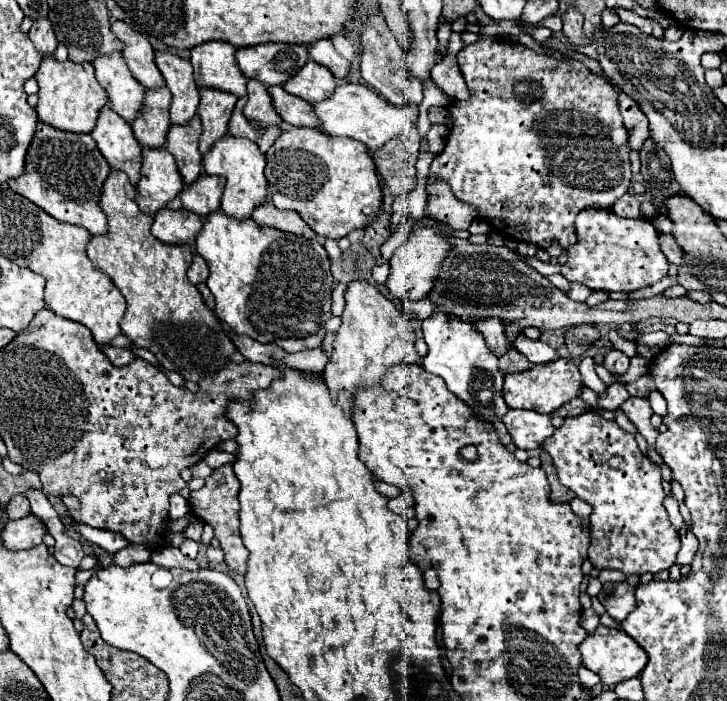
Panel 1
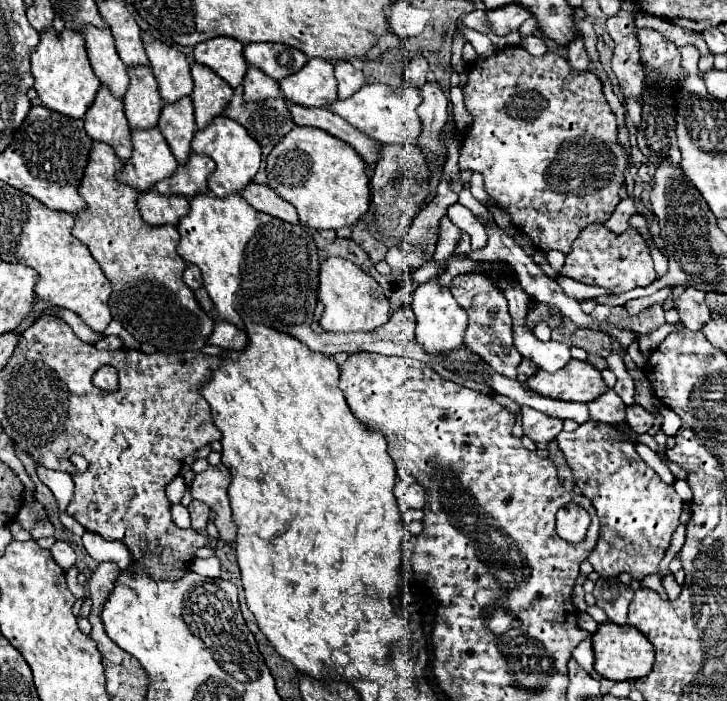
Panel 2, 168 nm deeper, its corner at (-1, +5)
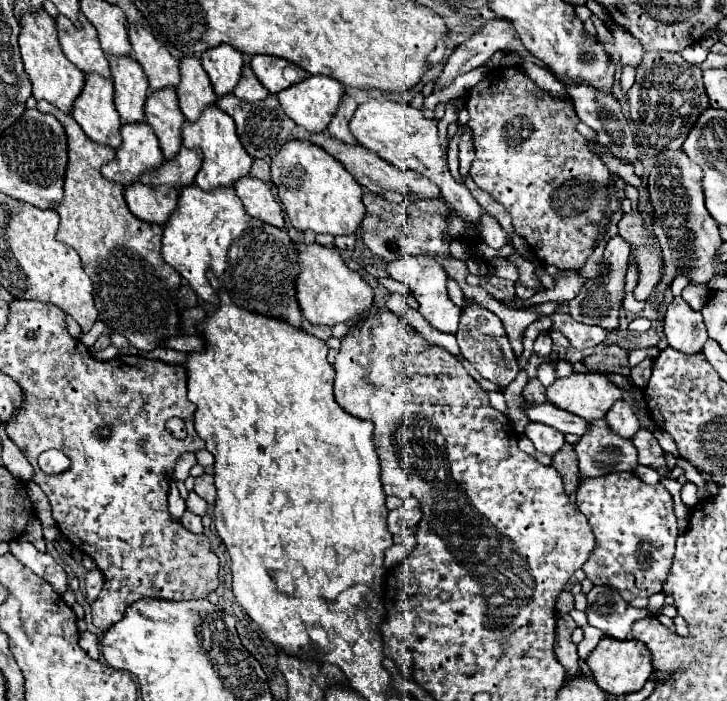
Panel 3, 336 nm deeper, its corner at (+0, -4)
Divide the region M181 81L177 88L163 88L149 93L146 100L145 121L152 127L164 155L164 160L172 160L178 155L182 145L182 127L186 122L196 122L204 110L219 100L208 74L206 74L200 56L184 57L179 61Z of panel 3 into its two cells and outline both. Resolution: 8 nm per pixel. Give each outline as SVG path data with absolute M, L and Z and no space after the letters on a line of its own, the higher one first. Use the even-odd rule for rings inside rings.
M200 56L184 57L179 61L181 81L177 96L180 111L187 122L196 122L204 110L219 100L208 74L206 74Z
M163 88L149 93L144 110L145 121L156 134L164 160L172 160L183 147L182 127L187 122L180 111L177 90Z

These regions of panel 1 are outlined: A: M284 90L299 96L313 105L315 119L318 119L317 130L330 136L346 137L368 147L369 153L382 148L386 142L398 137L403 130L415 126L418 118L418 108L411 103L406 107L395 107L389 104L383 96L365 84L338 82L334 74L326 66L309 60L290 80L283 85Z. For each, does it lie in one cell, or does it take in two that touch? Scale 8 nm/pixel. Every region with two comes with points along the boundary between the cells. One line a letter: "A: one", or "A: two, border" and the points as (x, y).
A: two, border (338, 82), (333, 92), (326, 99), (318, 100), (312, 104)

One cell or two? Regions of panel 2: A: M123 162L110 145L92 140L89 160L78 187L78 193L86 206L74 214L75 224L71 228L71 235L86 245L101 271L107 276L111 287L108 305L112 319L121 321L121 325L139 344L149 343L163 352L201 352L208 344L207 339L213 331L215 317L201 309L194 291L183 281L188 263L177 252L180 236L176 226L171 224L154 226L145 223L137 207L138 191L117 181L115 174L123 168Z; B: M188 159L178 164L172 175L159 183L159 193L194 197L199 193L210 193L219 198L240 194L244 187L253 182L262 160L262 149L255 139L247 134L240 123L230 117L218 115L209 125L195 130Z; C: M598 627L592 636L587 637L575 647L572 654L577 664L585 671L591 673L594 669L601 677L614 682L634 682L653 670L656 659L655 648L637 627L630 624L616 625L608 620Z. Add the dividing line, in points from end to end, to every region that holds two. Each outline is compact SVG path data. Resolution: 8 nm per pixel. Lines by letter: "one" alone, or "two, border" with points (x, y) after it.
A: one
B: two, border (192, 152), (206, 154), (214, 163), (213, 169), (206, 178), (208, 192)
C: two, border (592, 636), (593, 652), (594, 668)

